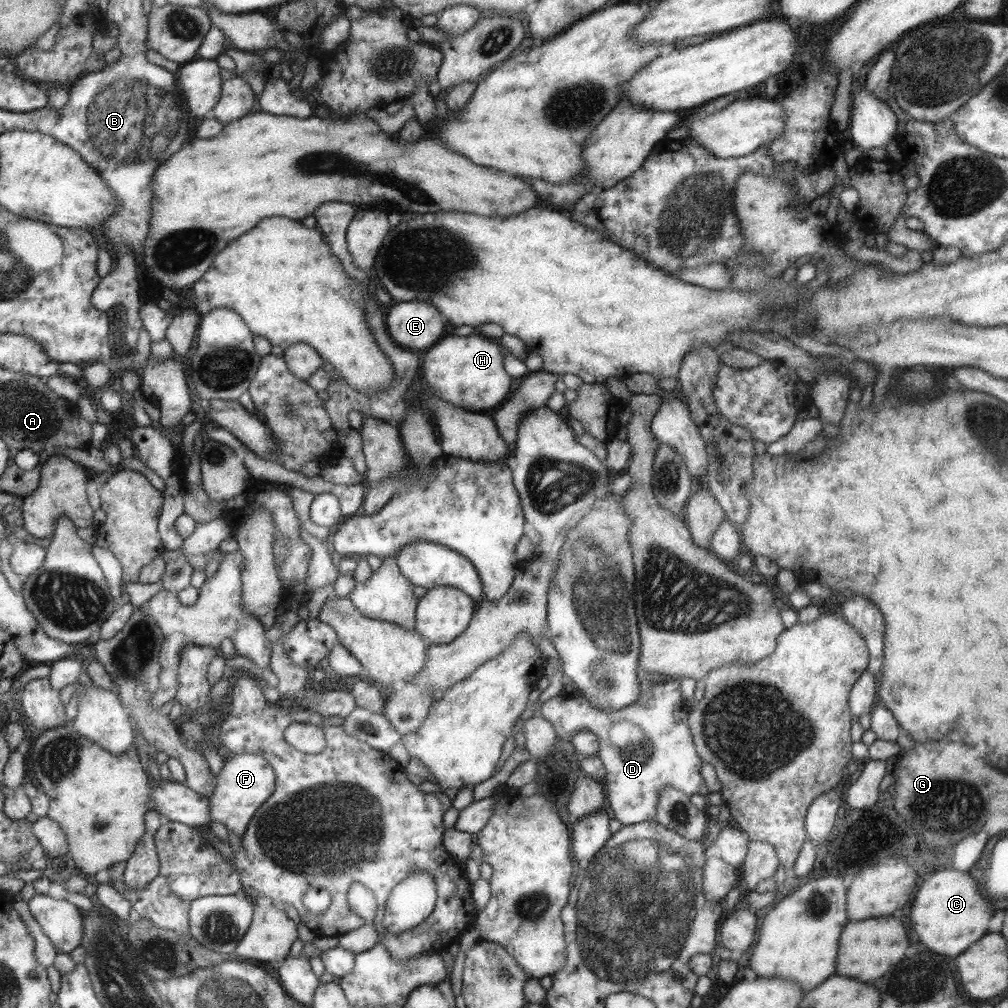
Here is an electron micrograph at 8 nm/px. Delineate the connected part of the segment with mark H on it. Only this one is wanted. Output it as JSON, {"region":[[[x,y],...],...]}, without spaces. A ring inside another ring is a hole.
{"region":[[[481,334],[445,336],[430,345],[423,356],[419,374],[425,384],[439,397],[453,406],[477,413],[500,406],[511,392],[511,377],[503,368],[506,351],[498,340]]]}

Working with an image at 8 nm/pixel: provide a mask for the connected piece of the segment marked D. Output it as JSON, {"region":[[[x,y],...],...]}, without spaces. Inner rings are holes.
{"region":[[[639,676],[639,694],[632,703],[614,711],[596,709],[583,696],[572,697],[565,692],[559,695],[544,698],[540,704],[539,714],[552,724],[556,736],[560,740],[568,740],[582,730],[591,731],[598,738],[597,756],[606,769],[605,798],[613,812],[613,818],[622,825],[630,825],[643,821],[653,821],[656,815],[656,802],[660,790],[666,786],[674,786],[683,794],[700,794],[704,796],[707,787],[699,774],[701,761],[695,753],[694,744],[687,726],[688,704],[681,698],[679,682],[676,678],[666,679],[663,682],[653,682],[648,676]]]}

